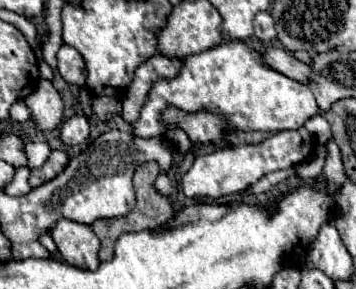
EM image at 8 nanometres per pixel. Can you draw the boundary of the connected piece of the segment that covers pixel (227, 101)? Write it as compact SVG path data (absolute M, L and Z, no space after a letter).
M239 40L223 42L201 54L191 54L183 58L181 70L175 78L157 80L147 94L139 118L131 124L135 134L163 136L169 130L163 120L163 114L169 106L175 106L187 114L201 110L211 112L221 118L231 132L297 130L305 124L305 120L321 112L305 84L265 68L259 60L259 52L251 50L245 42Z

